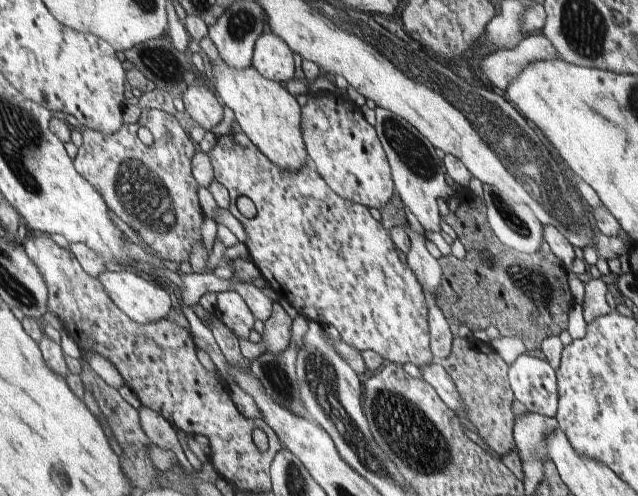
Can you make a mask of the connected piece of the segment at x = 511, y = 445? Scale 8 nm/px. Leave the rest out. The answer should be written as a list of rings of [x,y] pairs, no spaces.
[[[458,337],[452,341],[452,349],[450,357],[441,364],[456,385],[466,410],[466,417],[475,425],[477,433],[500,456],[511,450],[516,451],[516,415],[511,408],[515,395],[508,383],[509,364],[485,342],[471,342]]]

